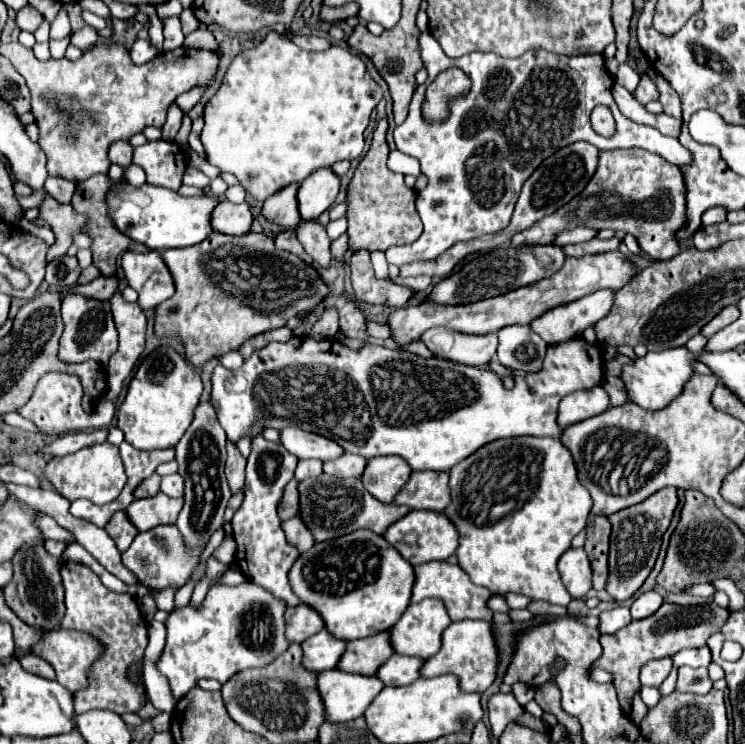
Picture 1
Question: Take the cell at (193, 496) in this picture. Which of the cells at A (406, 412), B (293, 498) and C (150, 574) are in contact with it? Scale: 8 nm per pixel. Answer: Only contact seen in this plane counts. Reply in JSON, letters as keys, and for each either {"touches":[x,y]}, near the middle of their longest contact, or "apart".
{"A":{"touches":[218,421]},"B":"apart","C":{"touches":[180,536]}}

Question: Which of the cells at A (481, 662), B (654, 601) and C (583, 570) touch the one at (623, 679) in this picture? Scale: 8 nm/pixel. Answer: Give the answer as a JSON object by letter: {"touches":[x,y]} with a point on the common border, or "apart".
{"A":"apart","B":{"touches":[649,615]},"C":"apart"}

